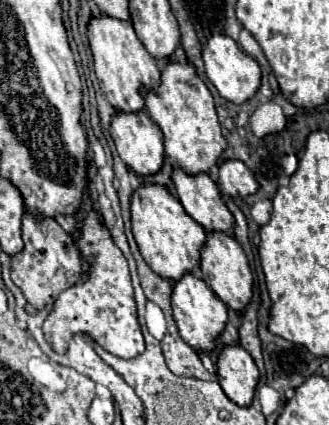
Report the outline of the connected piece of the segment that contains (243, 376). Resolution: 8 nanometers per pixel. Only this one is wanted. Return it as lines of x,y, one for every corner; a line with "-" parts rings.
225,346
217,362
217,380
235,404
249,406
259,382
259,370
241,346

